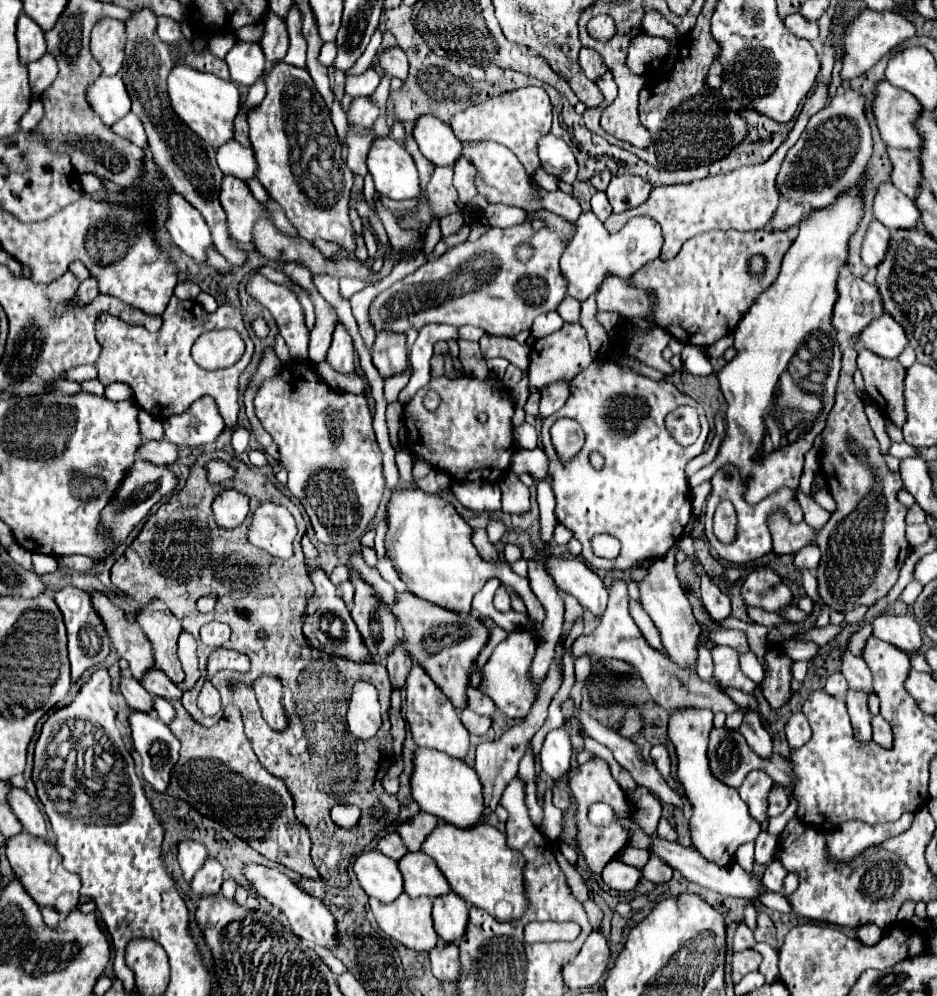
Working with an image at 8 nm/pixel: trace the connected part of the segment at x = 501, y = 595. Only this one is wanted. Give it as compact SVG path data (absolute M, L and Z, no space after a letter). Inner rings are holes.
M498 589L496 597L494 597L494 607L498 611L510 611L512 609L512 597L506 589Z

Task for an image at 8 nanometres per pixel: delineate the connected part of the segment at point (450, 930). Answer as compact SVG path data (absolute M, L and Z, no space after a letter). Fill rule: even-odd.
M454 891L434 899L434 927L442 943L456 943L464 937L468 927L468 903Z

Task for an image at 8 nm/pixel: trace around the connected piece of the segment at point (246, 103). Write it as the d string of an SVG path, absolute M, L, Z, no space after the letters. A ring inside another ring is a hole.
M260 79L260 81L256 81L256 83L250 87L248 97L246 97L241 105L246 108L258 105L258 103L264 99L264 95L266 95L266 83L264 83L264 79Z

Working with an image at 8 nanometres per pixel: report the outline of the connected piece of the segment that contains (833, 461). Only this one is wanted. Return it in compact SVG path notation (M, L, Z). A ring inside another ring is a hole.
M848 347L842 355L836 403L822 431L824 449L820 457L822 473L838 509L822 529L812 531L810 541L822 551L822 561L818 567L820 597L830 609L840 613L848 613L862 605L872 607L886 597L894 587L898 571L910 549L904 537L904 517L908 509L896 499L896 495L892 495L892 473L880 455L876 437L870 431L864 403L856 395L852 381L854 369L856 349ZM876 539L880 541L880 551L876 551Z

